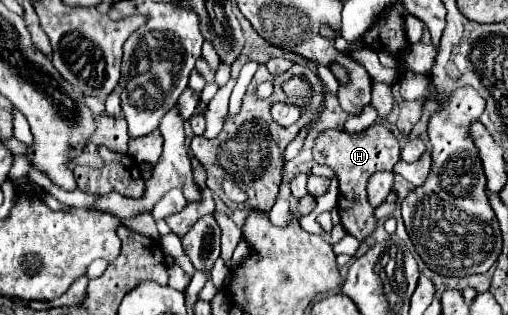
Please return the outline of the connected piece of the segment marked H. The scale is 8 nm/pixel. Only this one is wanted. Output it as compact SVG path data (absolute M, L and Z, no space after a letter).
M371 125L361 133L347 133L347 131L323 131L313 147L313 159L319 165L327 165L335 171L339 179L339 201L337 209L341 215L341 223L349 235L363 241L375 231L375 215L373 207L367 201L367 181L377 171L393 171L399 157L399 143L395 135L385 125Z

